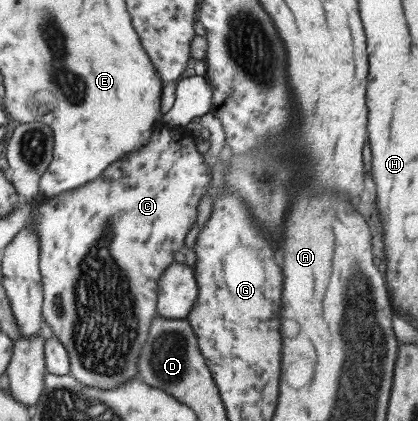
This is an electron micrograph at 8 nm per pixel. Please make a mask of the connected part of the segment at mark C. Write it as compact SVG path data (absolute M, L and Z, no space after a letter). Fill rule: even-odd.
M164 125L157 126L150 133L151 139L141 149L114 161L96 179L88 181L86 185L80 185L78 189L61 193L60 196L46 200L38 198L32 203L32 211L28 216L28 226L38 236L38 268L43 293L41 303L41 315L44 323L51 329L51 333L66 349L69 357L69 375L79 381L81 385L98 387L98 389L114 389L136 375L136 361L142 345L148 339L148 325L156 313L157 282L162 273L174 262L172 256L176 251L181 250L184 237L192 223L196 221L200 201L206 197L204 193L210 189L211 171L207 169L202 154L197 151L195 141L185 136L180 129L166 128Z

